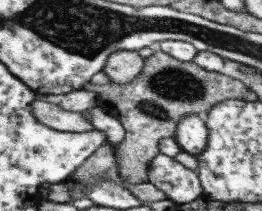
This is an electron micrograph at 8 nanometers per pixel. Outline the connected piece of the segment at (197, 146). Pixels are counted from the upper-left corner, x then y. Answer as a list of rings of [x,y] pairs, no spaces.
[[[186,114],[176,123],[176,132],[172,136],[181,151],[197,157],[206,145],[207,132],[204,123],[195,114]]]

